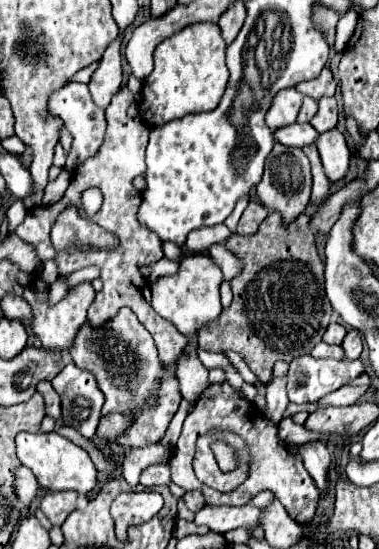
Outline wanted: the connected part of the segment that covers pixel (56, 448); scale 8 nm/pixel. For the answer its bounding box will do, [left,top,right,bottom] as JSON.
[17,430,97,494]

